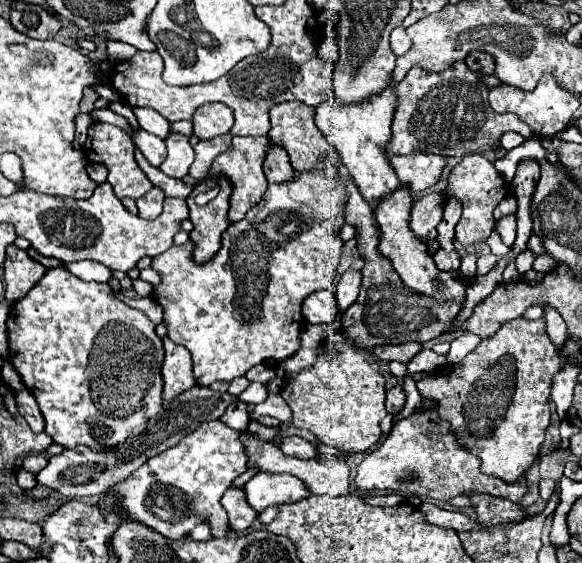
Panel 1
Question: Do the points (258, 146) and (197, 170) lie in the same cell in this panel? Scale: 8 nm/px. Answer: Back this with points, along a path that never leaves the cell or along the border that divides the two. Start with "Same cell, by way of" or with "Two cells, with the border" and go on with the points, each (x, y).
Two cells, with the border (209, 176), (211, 165), (213, 164), (213, 161), (217, 158), (217, 155), (220, 155), (221, 153), (228, 151), (232, 147), (232, 137)

